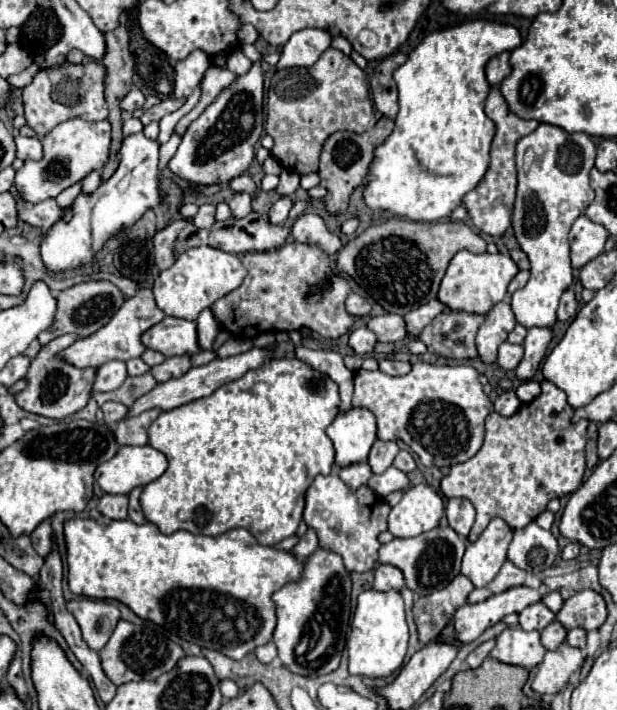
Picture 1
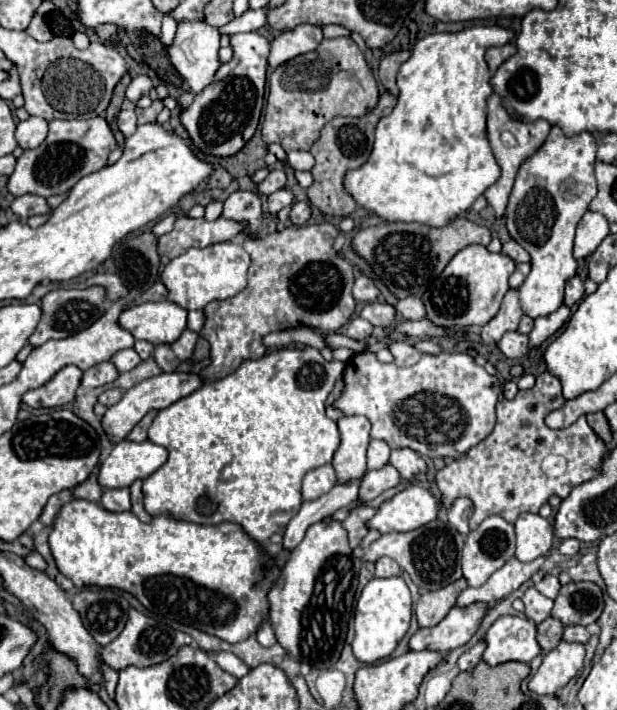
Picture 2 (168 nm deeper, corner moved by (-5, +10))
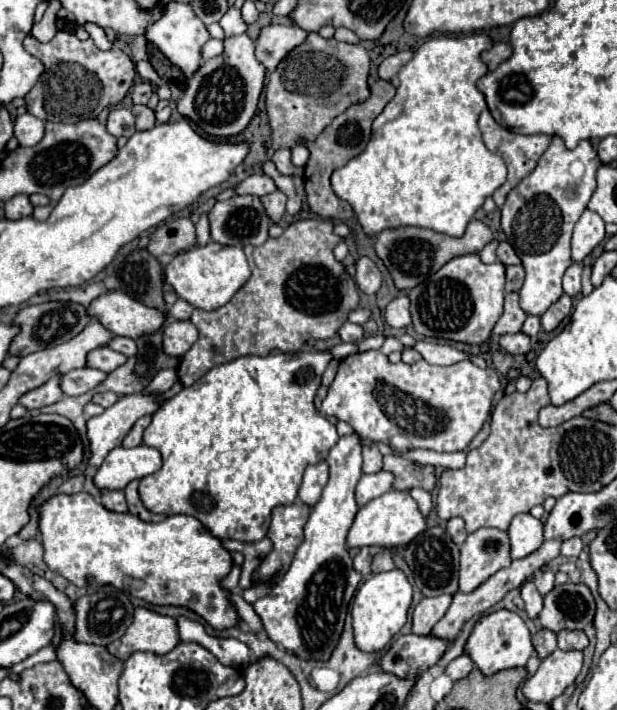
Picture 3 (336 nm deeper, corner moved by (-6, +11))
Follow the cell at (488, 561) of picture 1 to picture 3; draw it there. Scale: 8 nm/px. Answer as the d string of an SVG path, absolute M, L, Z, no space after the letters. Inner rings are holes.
M479 528L461 546L459 590L473 592L497 570L511 564L509 536L497 528Z

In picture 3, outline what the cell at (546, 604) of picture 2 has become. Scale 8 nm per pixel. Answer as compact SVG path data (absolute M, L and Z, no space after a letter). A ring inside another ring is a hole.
M527 580L523 586L521 586L521 598L525 602L525 612L531 620L537 618L537 614L543 610L543 596L537 592L535 584L531 580Z

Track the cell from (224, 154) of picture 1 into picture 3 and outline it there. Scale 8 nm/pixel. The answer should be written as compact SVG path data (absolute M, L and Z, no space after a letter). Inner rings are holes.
M247 34L225 38L223 44L223 52L203 62L189 78L185 96L177 102L177 110L209 136L235 136L243 132L257 110L265 80L265 68L253 54L255 42Z

